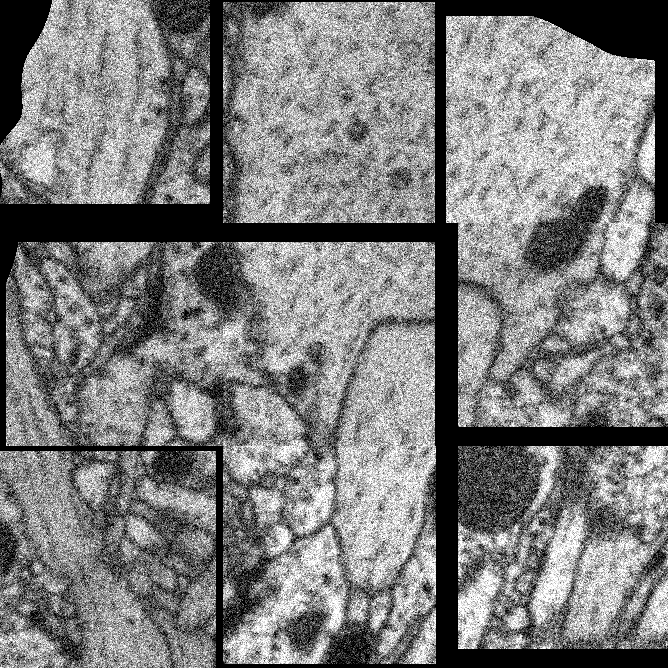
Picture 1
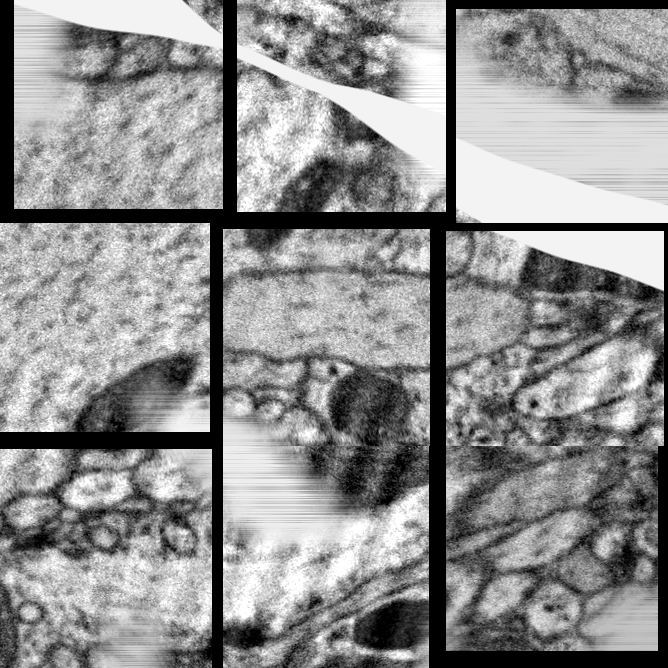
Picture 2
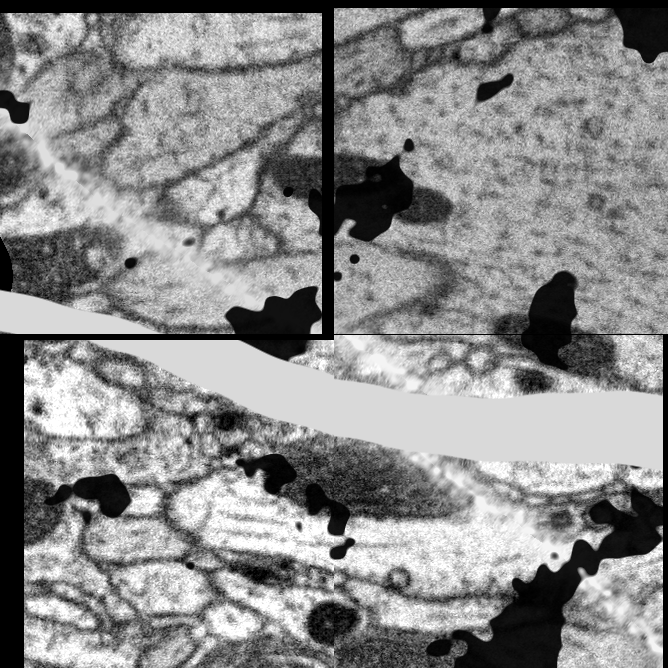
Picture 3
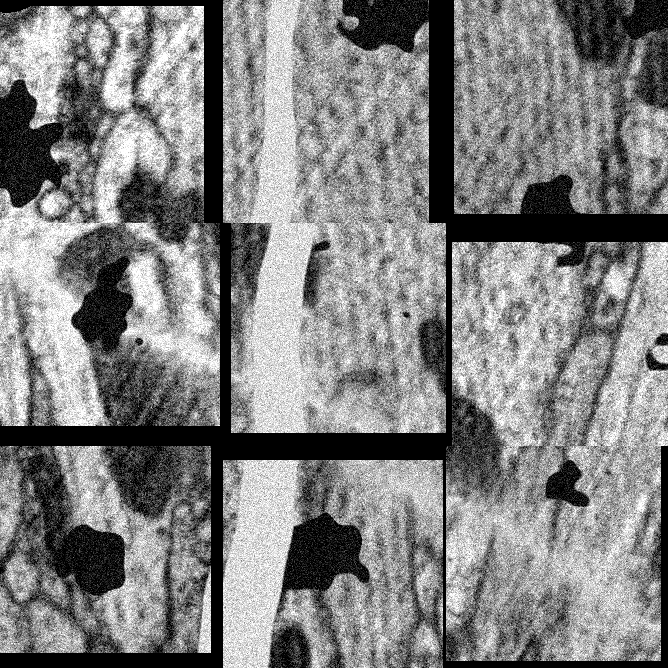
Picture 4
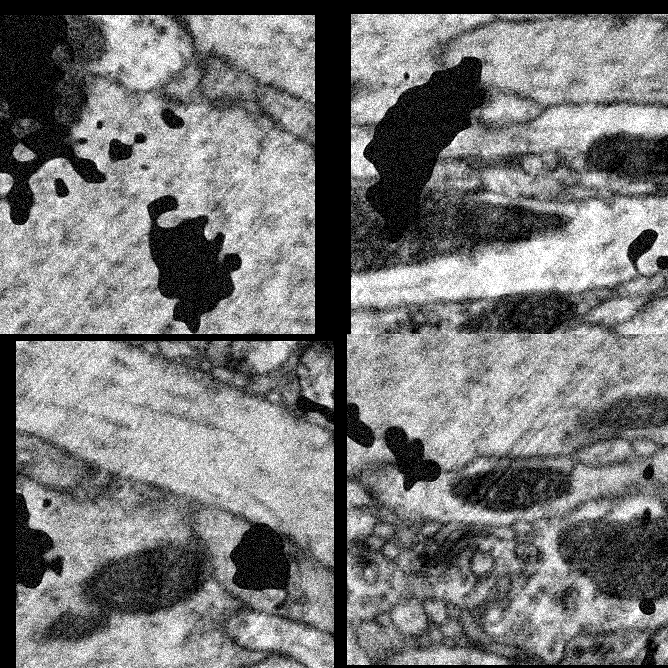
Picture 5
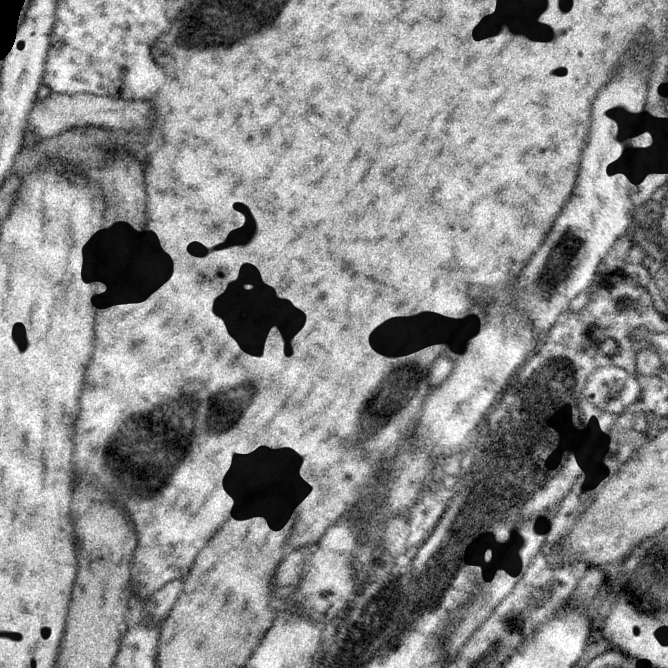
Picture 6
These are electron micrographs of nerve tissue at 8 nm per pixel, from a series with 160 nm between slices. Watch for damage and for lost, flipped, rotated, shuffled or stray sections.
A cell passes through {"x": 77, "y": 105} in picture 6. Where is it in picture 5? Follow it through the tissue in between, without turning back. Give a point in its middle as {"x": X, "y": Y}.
{"x": 185, "y": 88}

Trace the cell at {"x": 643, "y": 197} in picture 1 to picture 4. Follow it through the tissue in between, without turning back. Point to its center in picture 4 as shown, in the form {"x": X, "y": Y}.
{"x": 99, "y": 44}

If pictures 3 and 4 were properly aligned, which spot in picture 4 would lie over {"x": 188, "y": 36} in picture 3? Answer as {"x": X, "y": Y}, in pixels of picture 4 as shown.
{"x": 598, "y": 535}

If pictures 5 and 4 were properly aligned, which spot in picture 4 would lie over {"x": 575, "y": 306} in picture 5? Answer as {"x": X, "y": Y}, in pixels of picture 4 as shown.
{"x": 73, "y": 593}

